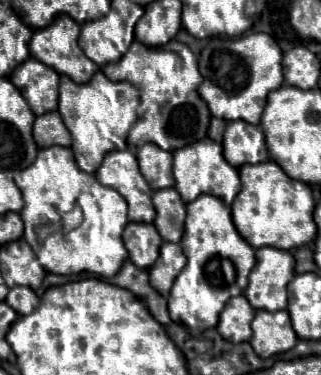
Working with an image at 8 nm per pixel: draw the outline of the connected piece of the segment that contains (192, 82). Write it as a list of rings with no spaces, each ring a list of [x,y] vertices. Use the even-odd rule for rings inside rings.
[[[171,40],[163,48],[149,48],[141,42],[133,42],[129,46],[129,52],[113,64],[107,64],[101,68],[109,80],[119,82],[131,82],[141,92],[141,104],[139,104],[139,118],[129,130],[127,144],[129,148],[137,148],[141,144],[153,142],[163,150],[175,150],[185,144],[193,144],[197,140],[203,140],[207,136],[211,112],[207,104],[197,94],[197,88],[201,84],[201,74],[197,68],[195,54],[181,42]]]

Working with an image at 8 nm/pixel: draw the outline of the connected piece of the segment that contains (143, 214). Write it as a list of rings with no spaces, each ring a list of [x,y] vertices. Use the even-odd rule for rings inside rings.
[[[117,150],[105,156],[101,168],[95,172],[103,186],[117,190],[129,204],[129,220],[153,222],[155,208],[151,204],[153,190],[145,184],[137,168],[137,158],[131,150]]]

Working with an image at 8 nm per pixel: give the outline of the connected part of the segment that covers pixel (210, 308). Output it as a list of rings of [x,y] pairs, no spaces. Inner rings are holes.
[[[201,194],[195,202],[187,204],[181,248],[187,264],[173,282],[169,294],[169,316],[173,322],[183,324],[189,334],[199,336],[205,330],[217,326],[219,312],[237,288],[245,288],[247,276],[253,264],[257,264],[257,258],[255,250],[239,236],[229,206],[211,194]]]

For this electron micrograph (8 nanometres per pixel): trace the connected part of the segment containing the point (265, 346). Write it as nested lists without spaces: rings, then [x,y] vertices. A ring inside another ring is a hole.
[[[257,310],[251,328],[253,328],[251,346],[261,358],[287,352],[297,344],[297,334],[293,332],[287,310],[279,310],[279,312]]]

